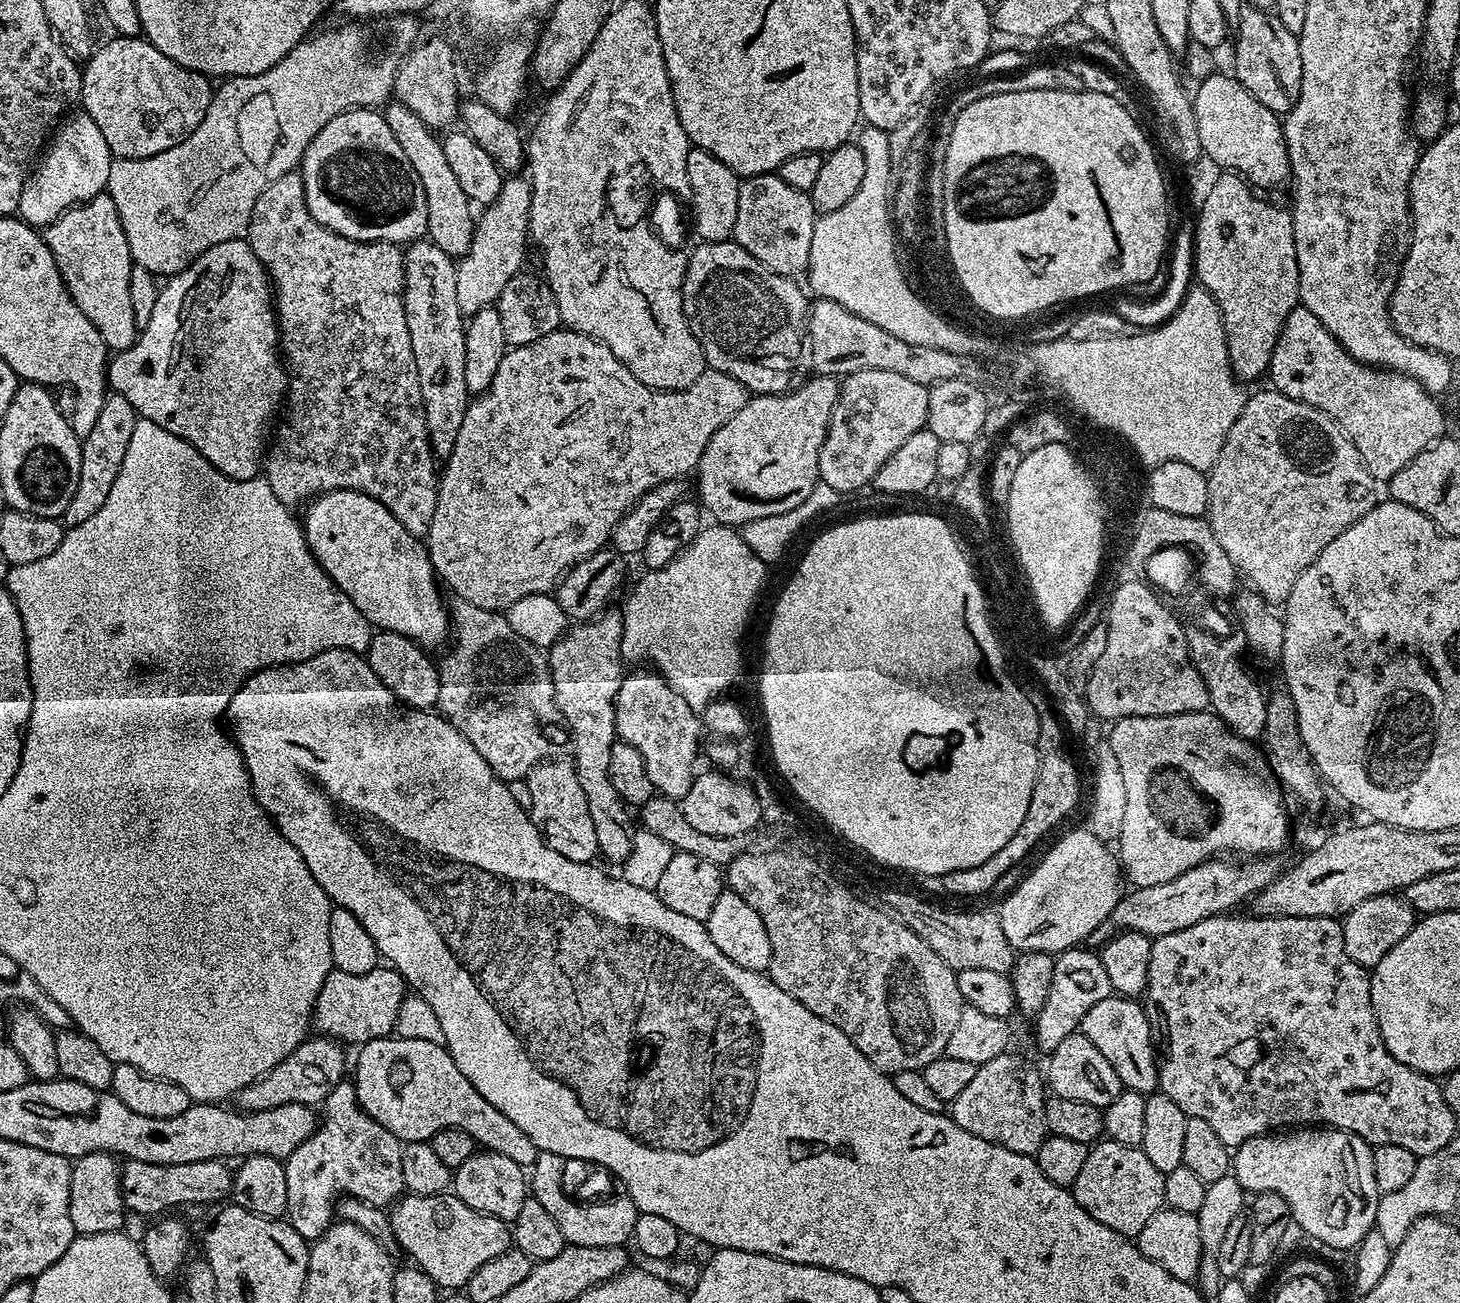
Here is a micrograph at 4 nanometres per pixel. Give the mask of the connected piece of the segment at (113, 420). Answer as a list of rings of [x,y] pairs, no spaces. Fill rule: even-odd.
[[[115,394],[105,395],[102,410],[90,434],[82,437],[82,466],[78,470],[78,490],[74,490],[74,498],[70,498],[70,506],[66,506],[64,511],[62,523],[65,529],[86,522],[86,518],[94,518],[94,514],[98,514],[98,509],[102,507],[102,502],[106,502],[110,486],[114,486],[114,478],[118,478],[122,457],[130,446],[130,434],[134,434],[137,419],[134,406],[130,406],[126,398]]]

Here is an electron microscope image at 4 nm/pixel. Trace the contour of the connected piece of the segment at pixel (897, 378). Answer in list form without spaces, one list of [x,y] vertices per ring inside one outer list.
[[[858,370],[843,377],[840,397],[828,427],[828,437],[818,456],[820,483],[830,486],[838,494],[856,492],[867,484],[869,487],[885,462],[906,440],[912,434],[925,431],[928,423],[928,390],[929,385],[919,384],[902,374],[893,374],[890,370]]]

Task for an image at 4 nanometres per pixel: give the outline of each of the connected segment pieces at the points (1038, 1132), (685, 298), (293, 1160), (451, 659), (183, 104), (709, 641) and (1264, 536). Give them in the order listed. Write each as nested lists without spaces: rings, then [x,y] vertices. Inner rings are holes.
[[[1009,1050],[998,1054],[998,1058],[990,1058],[990,1062],[979,1065],[974,1079],[966,1085],[966,1090],[958,1094],[956,1100],[951,1101],[950,1115],[952,1121],[962,1130],[974,1134],[978,1138],[986,1138],[986,1142],[994,1142],[1006,1150],[1014,1150],[1023,1156],[1032,1156],[1042,1146],[1046,1138],[1044,1126],[1044,1098],[1046,1084],[1042,1079],[1042,1072],[1035,1068],[1028,1060],[1015,1056],[1015,1051]]]
[[[735,239],[697,245],[688,257],[688,270],[680,293],[686,322],[702,346],[705,365],[711,371],[730,374],[730,378],[742,382],[742,386],[752,394],[775,396],[778,392],[789,391],[794,384],[792,375],[796,372],[796,359],[806,352],[810,300],[804,297],[805,289],[800,289],[793,277],[779,276],[762,266],[762,262],[758,262],[758,258],[737,244]]]
[[[351,1079],[341,1080],[334,1090],[322,1101],[322,1109],[318,1116],[318,1123],[314,1134],[294,1150],[284,1161],[286,1170],[286,1223],[306,1241],[318,1239],[328,1229],[328,1225],[334,1220],[334,1205],[339,1197],[353,1196],[362,1202],[368,1202],[378,1208],[391,1206],[400,1199],[405,1191],[402,1182],[402,1150],[404,1144],[386,1130],[370,1114],[366,1114],[361,1108],[356,1097],[356,1086]]]
[[[459,598],[453,599],[450,604],[450,643],[447,645],[448,653],[441,660],[438,660],[440,669],[440,685],[438,686],[438,712],[444,719],[448,720],[457,728],[466,739],[470,742],[470,746],[474,746],[474,750],[478,750],[478,754],[482,754],[482,758],[486,758],[486,762],[490,766],[490,770],[494,770],[494,774],[505,782],[510,780],[523,780],[531,774],[539,765],[543,764],[555,757],[560,747],[567,745],[570,740],[570,733],[565,725],[564,718],[558,710],[558,702],[554,698],[554,682],[552,675],[548,669],[547,655],[541,649],[536,648],[530,642],[526,642],[526,638],[518,638],[518,634],[514,634],[514,630],[510,630],[510,622],[507,615],[500,612],[491,612],[482,606],[474,606],[474,602],[466,602]]]
[[[116,36],[97,47],[87,57],[80,74],[79,103],[94,120],[106,138],[111,155],[121,160],[150,158],[178,146],[206,118],[206,110],[212,101],[214,84],[203,72],[195,72],[162,54],[147,38],[140,36]]]
[[[711,526],[705,527],[699,534],[693,538],[692,543],[687,545],[681,551],[680,555],[668,563],[665,568],[657,568],[655,570],[645,571],[645,576],[636,584],[636,589],[632,592],[632,597],[628,600],[628,609],[623,609],[624,617],[624,637],[622,638],[622,654],[625,661],[640,660],[643,656],[649,656],[657,673],[664,677],[664,680],[674,690],[678,690],[678,694],[682,694],[686,698],[686,702],[692,708],[703,710],[712,700],[721,699],[725,695],[724,692],[736,680],[736,675],[740,672],[740,639],[744,636],[744,627],[748,624],[748,615],[752,612],[752,603],[756,600],[756,595],[760,592],[760,587],[764,584],[764,572],[766,566],[754,554],[754,550],[750,550],[750,546],[746,546],[743,535],[735,527],[732,526]]]
[[[1267,391],[1256,392],[1253,396],[1251,393],[1245,399],[1234,426],[1230,426],[1230,434],[1226,434],[1226,442],[1222,442],[1222,450],[1218,454],[1214,466],[1209,468],[1206,473],[1208,477],[1206,519],[1208,525],[1212,527],[1214,538],[1218,538],[1218,546],[1222,546],[1222,550],[1226,550],[1230,562],[1234,562],[1237,573],[1243,579],[1245,576],[1256,587],[1253,588],[1255,595],[1261,596],[1269,606],[1280,606],[1287,600],[1290,590],[1294,590],[1294,582],[1298,582],[1298,574],[1302,574],[1302,570],[1306,570],[1306,566],[1310,566],[1310,562],[1314,562],[1314,558],[1318,558],[1318,554],[1322,554],[1322,550],[1326,550],[1326,546],[1330,546],[1330,542],[1334,542],[1334,538],[1338,538],[1338,534],[1342,534],[1342,530],[1346,530],[1351,524],[1358,522],[1358,518],[1362,518],[1362,514],[1366,514],[1377,504],[1378,482],[1366,470],[1358,450],[1348,441],[1344,431],[1329,416],[1322,414],[1322,410],[1314,410],[1314,406],[1306,406],[1294,398],[1286,398],[1286,394],[1281,392]]]

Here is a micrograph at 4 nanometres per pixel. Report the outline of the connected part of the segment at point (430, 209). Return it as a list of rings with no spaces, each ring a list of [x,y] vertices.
[[[392,102],[383,109],[382,112],[386,126],[390,126],[390,130],[394,130],[394,138],[398,138],[398,146],[402,146],[406,158],[414,166],[414,174],[418,174],[418,178],[422,182],[422,190],[426,194],[426,214],[428,215],[427,239],[432,241],[434,246],[438,246],[438,250],[442,250],[447,256],[459,258],[465,256],[470,250],[472,239],[474,238],[474,230],[476,229],[476,220],[474,219],[474,205],[469,200],[466,190],[462,190],[462,185],[458,183],[458,178],[454,178],[454,170],[450,170],[450,162],[446,162],[446,154],[444,153],[444,145],[441,137],[437,135],[433,129],[426,126],[426,122],[422,122],[422,118],[418,118],[418,114],[414,114],[414,110],[410,110],[410,106],[399,102]]]

